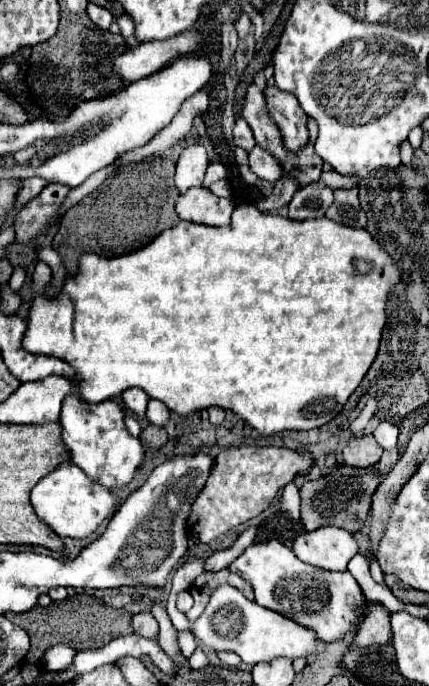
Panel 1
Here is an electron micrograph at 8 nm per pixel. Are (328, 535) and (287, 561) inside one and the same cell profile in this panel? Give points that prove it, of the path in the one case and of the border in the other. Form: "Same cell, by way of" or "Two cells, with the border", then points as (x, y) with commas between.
Two cells, with the border (292, 548), (293, 554), (301, 562), (330, 571), (347, 571)

